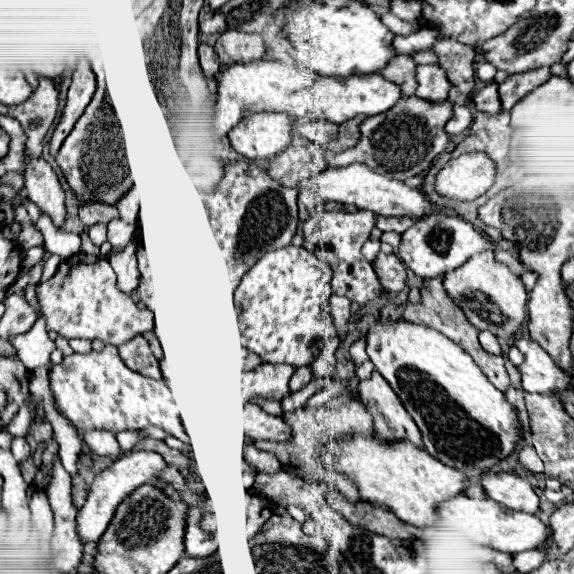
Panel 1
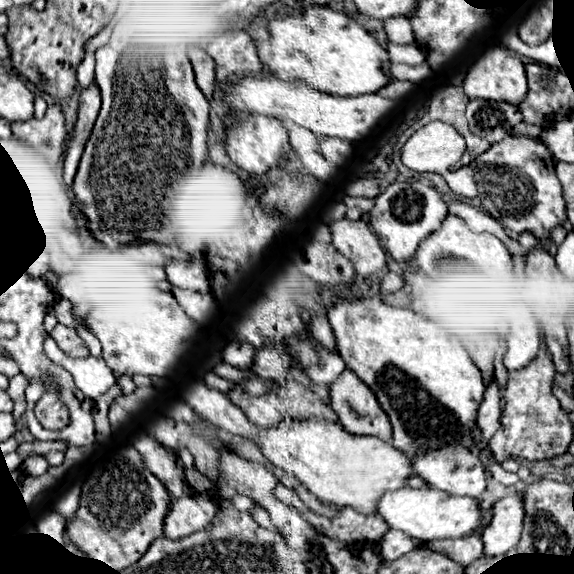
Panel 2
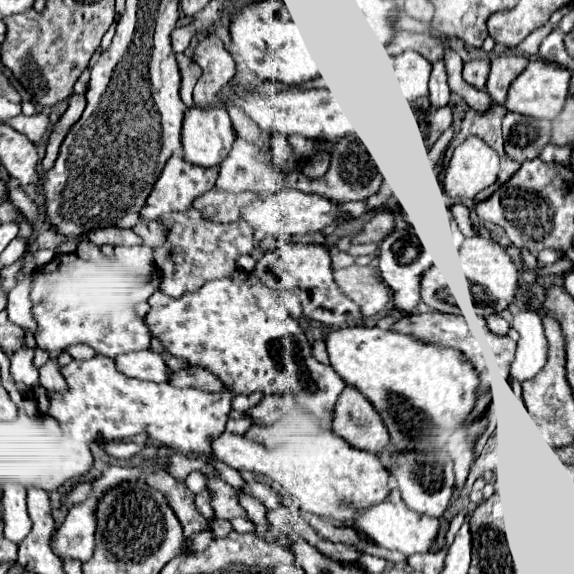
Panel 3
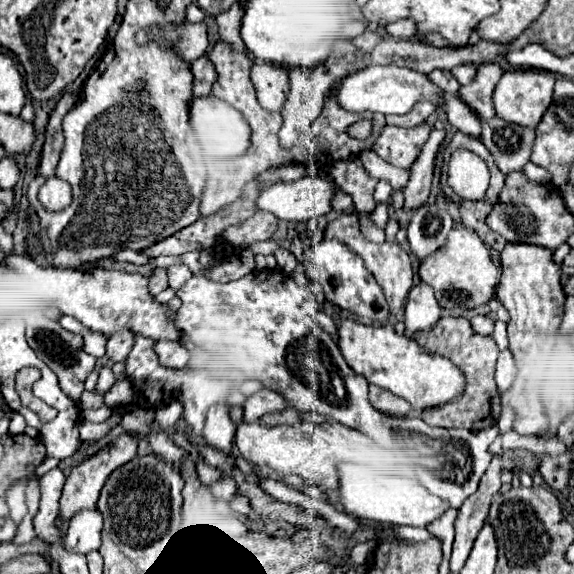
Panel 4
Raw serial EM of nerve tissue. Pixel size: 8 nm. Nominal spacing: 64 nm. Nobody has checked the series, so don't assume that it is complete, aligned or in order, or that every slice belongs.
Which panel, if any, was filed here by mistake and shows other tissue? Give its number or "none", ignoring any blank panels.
none

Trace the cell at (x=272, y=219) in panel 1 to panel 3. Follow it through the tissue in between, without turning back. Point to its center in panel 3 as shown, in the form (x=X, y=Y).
(x=198, y=252)

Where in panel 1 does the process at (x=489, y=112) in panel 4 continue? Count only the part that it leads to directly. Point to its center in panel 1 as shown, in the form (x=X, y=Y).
(x=513, y=90)

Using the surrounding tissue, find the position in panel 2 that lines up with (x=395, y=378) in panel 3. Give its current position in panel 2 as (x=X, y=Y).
(x=398, y=363)

